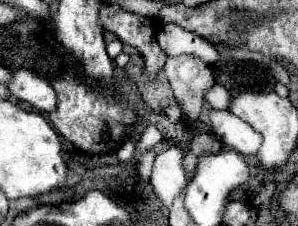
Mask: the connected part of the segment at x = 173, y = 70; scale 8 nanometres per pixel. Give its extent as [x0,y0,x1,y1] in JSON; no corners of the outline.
[163,54,215,120]

